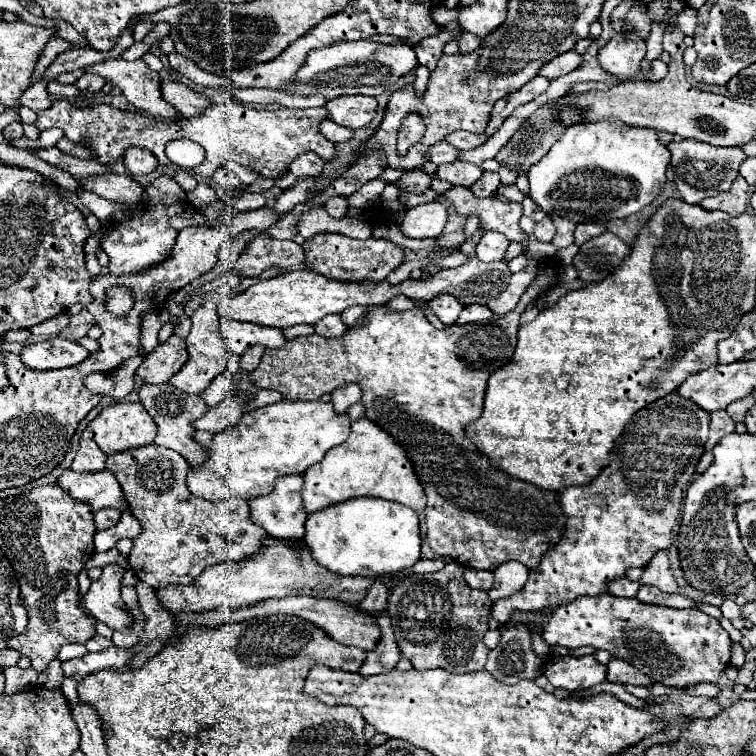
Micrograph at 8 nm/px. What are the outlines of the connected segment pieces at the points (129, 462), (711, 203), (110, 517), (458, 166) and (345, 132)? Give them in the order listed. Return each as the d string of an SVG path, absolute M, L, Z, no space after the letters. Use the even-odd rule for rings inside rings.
M158 445L114 453L106 461L106 469L116 475L124 491L130 513L142 525L128 565L140 581L154 589L190 585L210 565L256 553L268 537L262 527L252 523L244 499L206 501L192 497L186 485L188 467L184 457Z
M738 177L732 183L732 189L728 193L720 193L716 197L704 199L700 201L700 207L706 211L724 211L732 217L738 217L742 213L746 213L750 203L750 187L746 185L744 177Z
M100 509L100 513L94 513L94 521L98 529L108 529L114 527L120 521L120 511L116 509Z
M454 161L454 163L440 165L436 171L436 177L442 181L448 181L452 185L470 187L474 181L478 181L482 177L482 169L478 165L472 165L472 163Z
M324 121L324 125L320 125L320 131L324 131L324 135L330 141L334 141L334 143L344 143L344 141L348 141L348 139L354 137L354 131L352 129L340 127L334 121Z

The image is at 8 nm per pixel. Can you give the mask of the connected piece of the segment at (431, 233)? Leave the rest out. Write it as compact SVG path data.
M432 201L432 203L408 209L406 219L400 223L400 229L404 231L406 237L436 239L442 233L446 219L448 219L446 207L440 201Z

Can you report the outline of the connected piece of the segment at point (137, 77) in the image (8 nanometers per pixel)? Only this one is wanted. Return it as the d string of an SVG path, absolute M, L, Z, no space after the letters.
M110 59L92 67L86 67L86 71L102 75L108 79L110 85L120 87L124 97L140 111L150 113L152 117L166 119L166 121L178 121L182 115L162 99L160 93L160 77L158 73L150 71L148 65L138 61L124 61L124 59Z

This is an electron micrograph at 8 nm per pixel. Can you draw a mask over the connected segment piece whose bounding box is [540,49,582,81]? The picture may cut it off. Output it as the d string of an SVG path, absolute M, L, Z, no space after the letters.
M572 49L568 53L562 53L560 57L554 57L548 65L544 65L544 69L540 69L540 75L550 79L550 81L554 81L554 79L574 71L580 63L582 63L582 57Z

